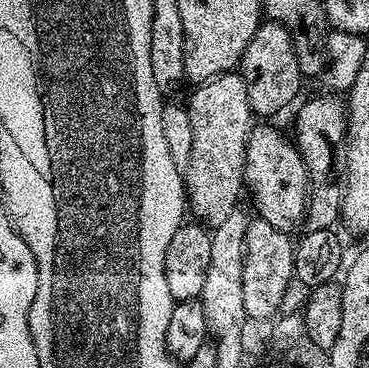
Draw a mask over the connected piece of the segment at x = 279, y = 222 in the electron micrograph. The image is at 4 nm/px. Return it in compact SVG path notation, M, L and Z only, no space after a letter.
M261 125L254 126L253 130L249 132L249 140L247 141L247 149L245 150L245 187L247 188L248 194L249 191L253 194L253 201L257 205L256 214L263 221L267 221L267 225L275 225L275 229L279 229L280 231L287 231L290 233L296 232L295 229L298 226L299 228L305 222L305 209L309 202L309 174L307 173L307 169L303 165L303 161L301 160L301 154L298 153L296 146L287 138L281 131L276 131L273 127L261 127Z

